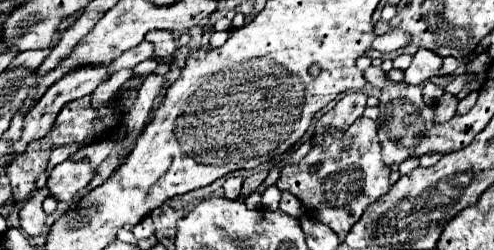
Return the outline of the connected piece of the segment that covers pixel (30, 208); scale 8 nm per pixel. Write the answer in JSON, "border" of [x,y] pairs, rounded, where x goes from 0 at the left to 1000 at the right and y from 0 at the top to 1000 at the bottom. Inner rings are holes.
{"border":[[[99,752],[71,760],[63,776],[63,792],[43,824],[43,840],[38,840],[38,888],[43,888],[43,912],[47,912],[51,936],[79,936],[83,912],[91,904],[95,856],[87,848],[83,816],[95,792],[95,776],[99,776]]]}

